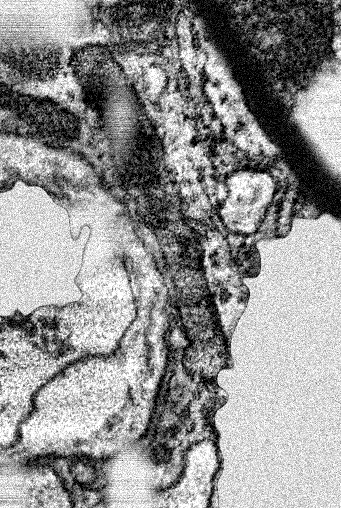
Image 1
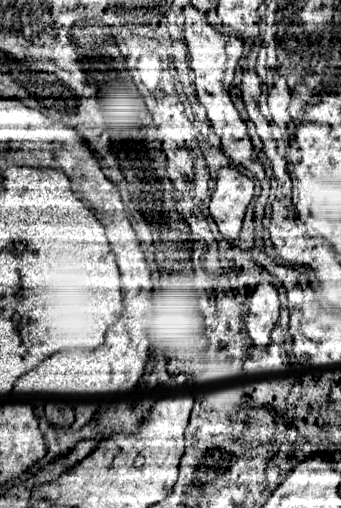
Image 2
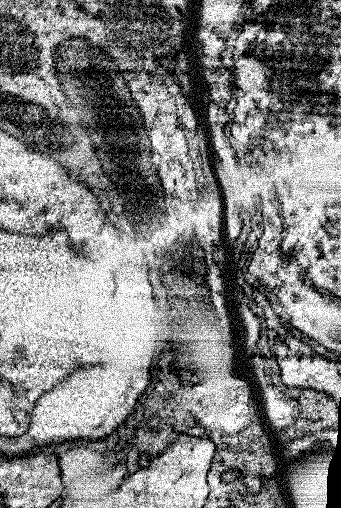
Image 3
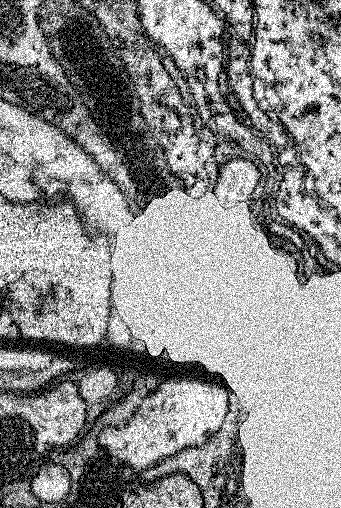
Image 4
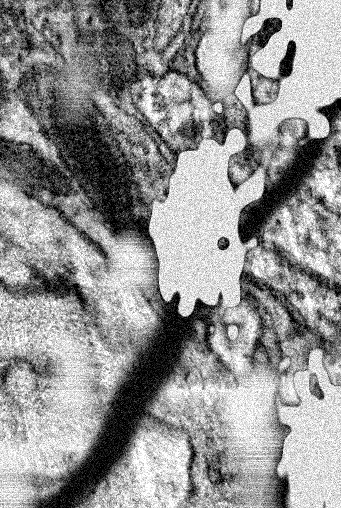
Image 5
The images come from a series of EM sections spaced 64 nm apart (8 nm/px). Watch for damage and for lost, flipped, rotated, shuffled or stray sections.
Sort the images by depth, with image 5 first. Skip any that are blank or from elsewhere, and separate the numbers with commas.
5, 4, 3, 2, 1

